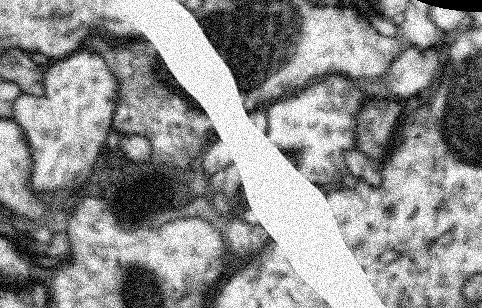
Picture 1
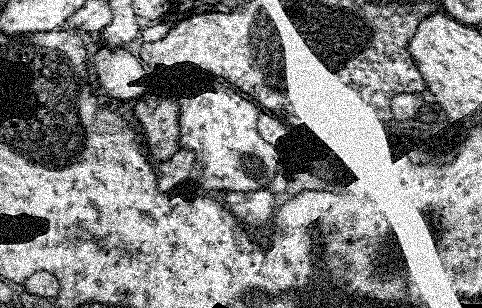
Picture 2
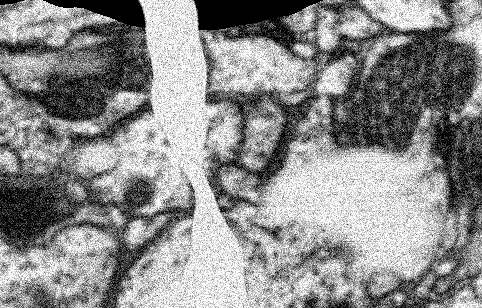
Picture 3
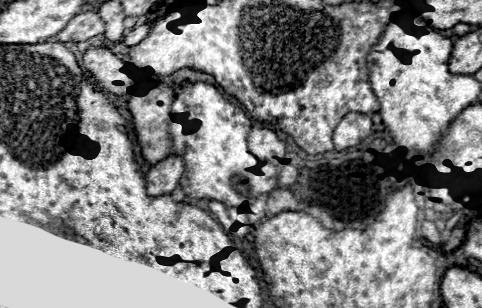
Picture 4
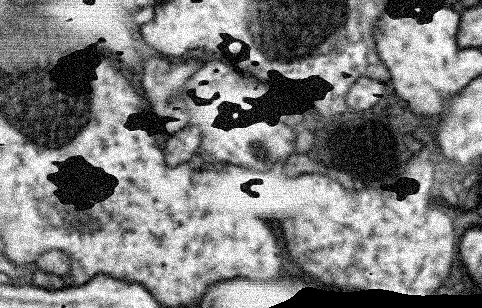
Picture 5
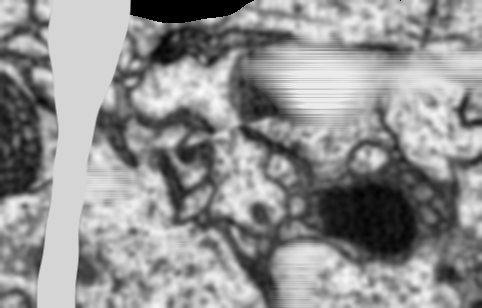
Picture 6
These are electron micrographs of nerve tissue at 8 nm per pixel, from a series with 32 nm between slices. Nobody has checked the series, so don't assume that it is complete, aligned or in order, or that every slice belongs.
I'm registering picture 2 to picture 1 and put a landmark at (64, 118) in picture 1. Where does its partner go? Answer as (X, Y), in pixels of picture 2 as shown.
(479, 82)

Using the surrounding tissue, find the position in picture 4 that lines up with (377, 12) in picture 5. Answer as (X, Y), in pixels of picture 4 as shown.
(369, 36)

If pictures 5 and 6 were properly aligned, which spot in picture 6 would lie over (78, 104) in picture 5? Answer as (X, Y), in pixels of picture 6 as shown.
(27, 160)

